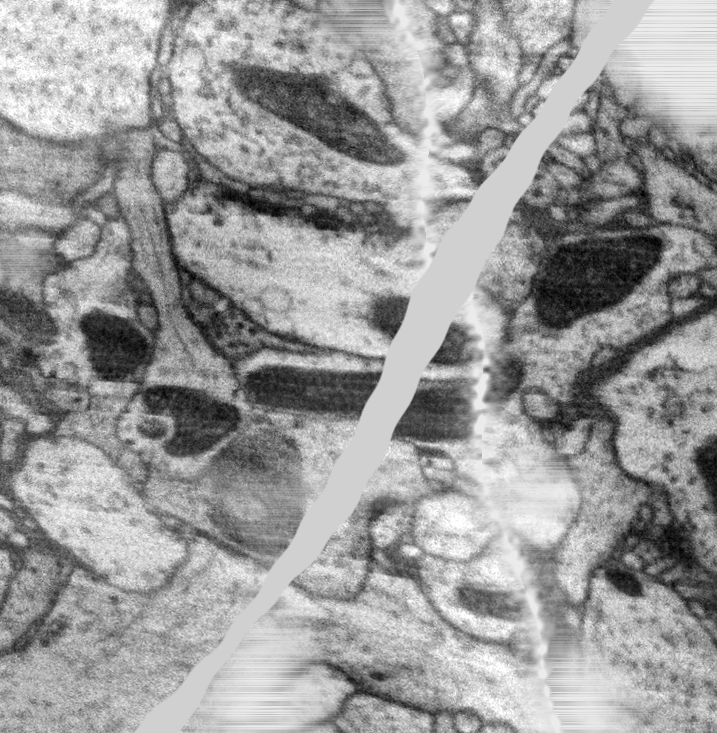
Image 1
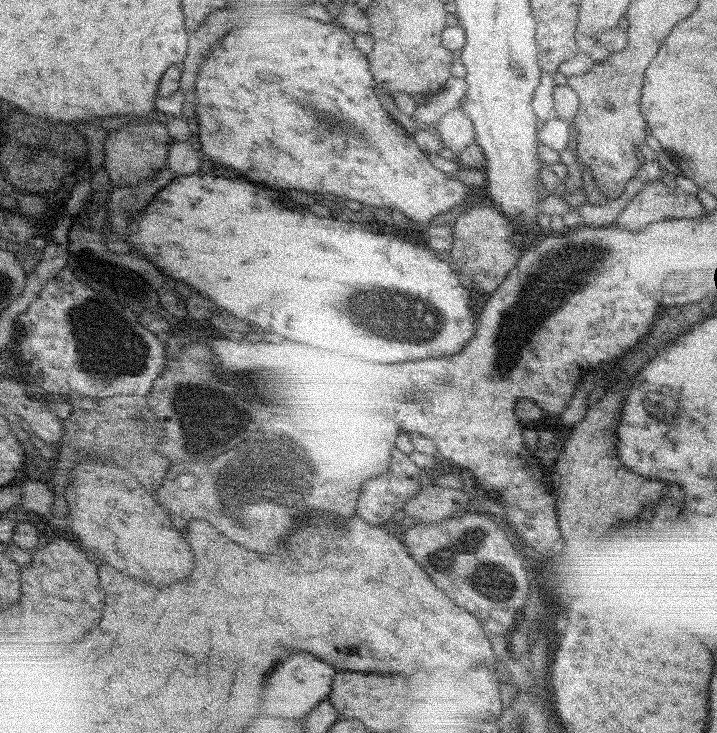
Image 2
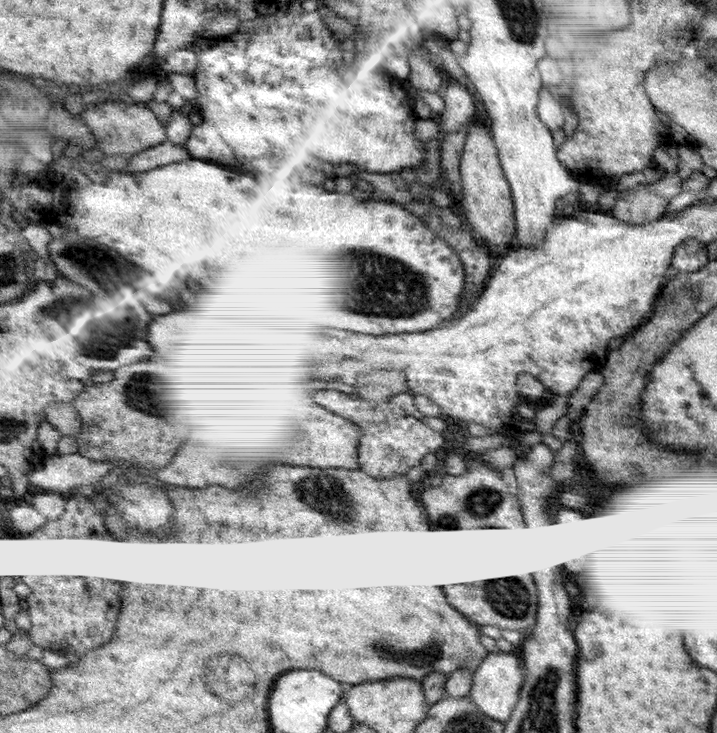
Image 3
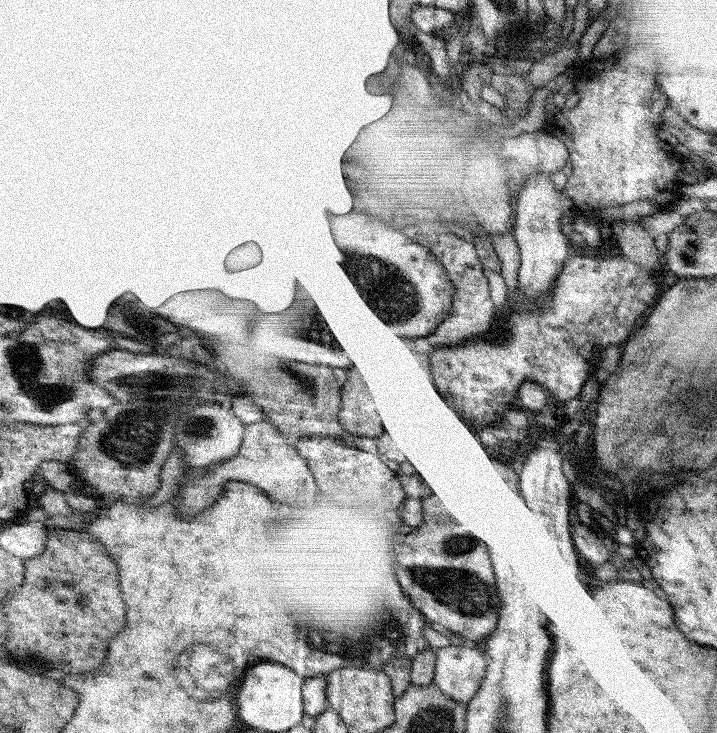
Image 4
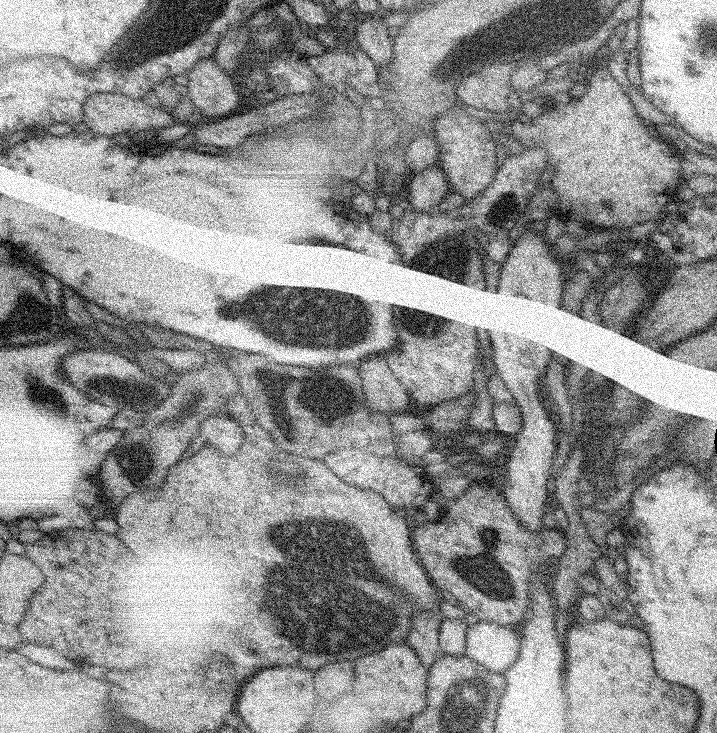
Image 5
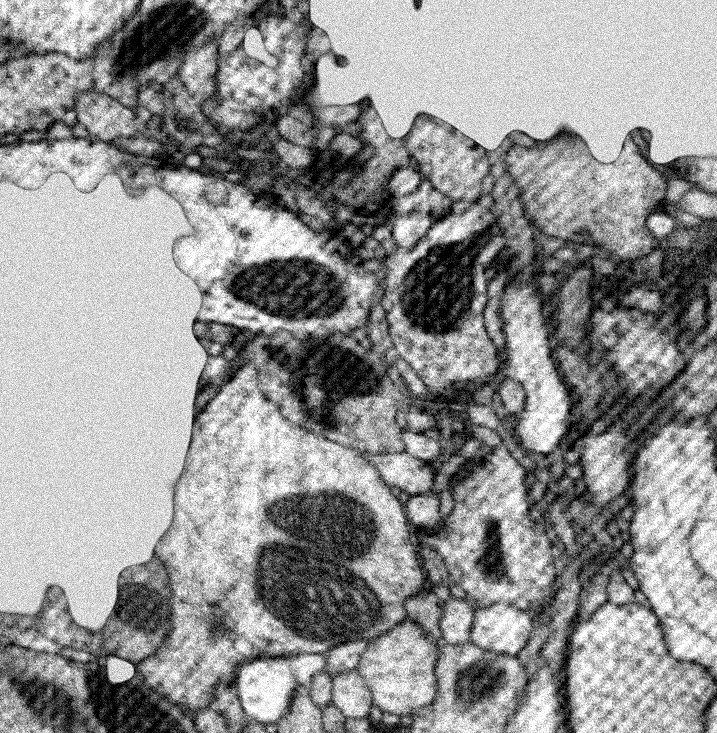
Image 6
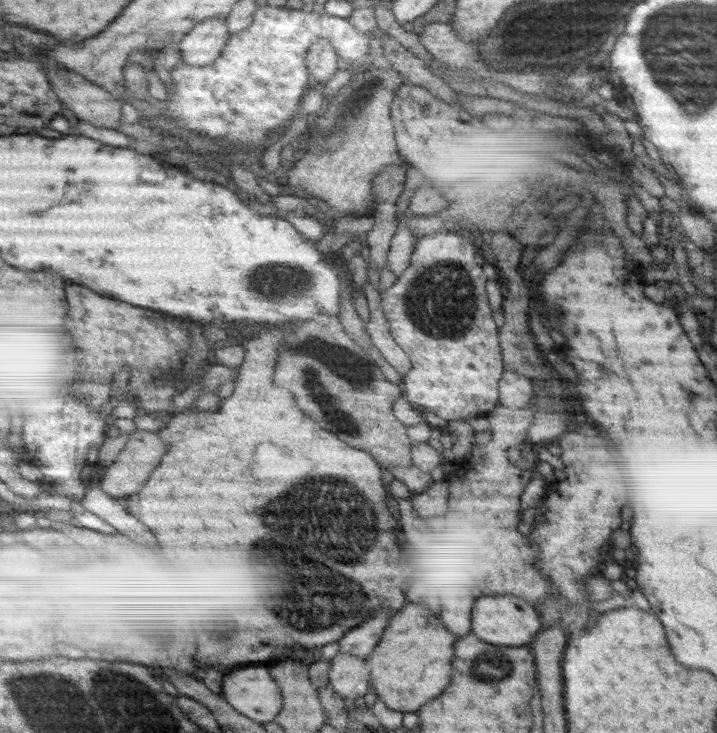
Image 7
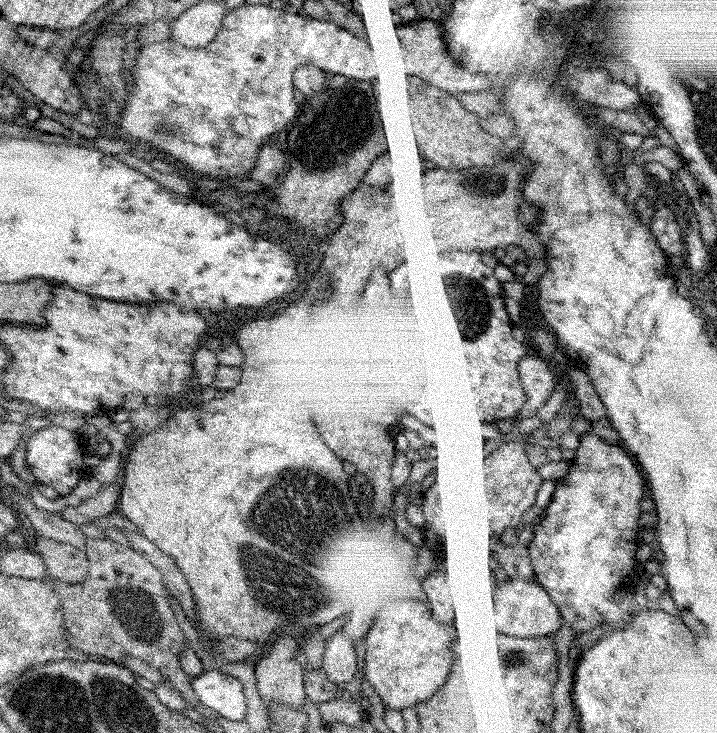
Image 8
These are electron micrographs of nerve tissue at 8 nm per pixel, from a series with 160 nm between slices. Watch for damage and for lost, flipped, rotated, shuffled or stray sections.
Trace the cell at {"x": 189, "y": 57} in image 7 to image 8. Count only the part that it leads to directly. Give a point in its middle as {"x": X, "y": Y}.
{"x": 198, "y": 26}

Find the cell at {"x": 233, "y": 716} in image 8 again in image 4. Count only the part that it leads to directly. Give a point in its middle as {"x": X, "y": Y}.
{"x": 272, "y": 698}

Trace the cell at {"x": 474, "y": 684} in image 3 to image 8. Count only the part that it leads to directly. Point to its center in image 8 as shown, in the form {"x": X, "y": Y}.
{"x": 519, "y": 608}

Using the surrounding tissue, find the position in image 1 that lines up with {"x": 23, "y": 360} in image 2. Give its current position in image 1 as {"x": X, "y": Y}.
{"x": 21, "y": 367}

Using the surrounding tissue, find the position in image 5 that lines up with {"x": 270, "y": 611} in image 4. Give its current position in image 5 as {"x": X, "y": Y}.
{"x": 279, "y": 618}

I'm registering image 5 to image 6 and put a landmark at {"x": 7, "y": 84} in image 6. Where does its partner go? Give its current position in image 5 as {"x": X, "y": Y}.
{"x": 9, "y": 76}

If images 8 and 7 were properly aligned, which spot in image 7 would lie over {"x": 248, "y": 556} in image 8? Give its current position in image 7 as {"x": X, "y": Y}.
{"x": 261, "y": 554}

